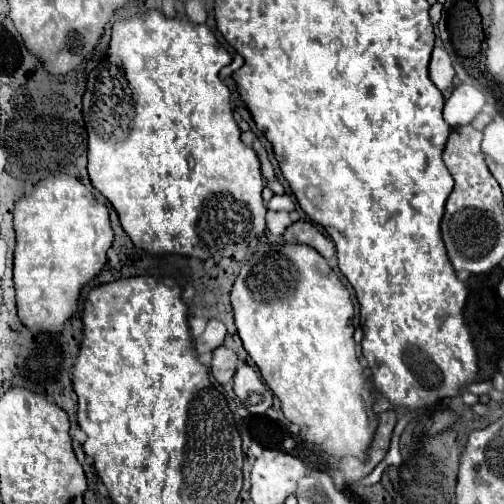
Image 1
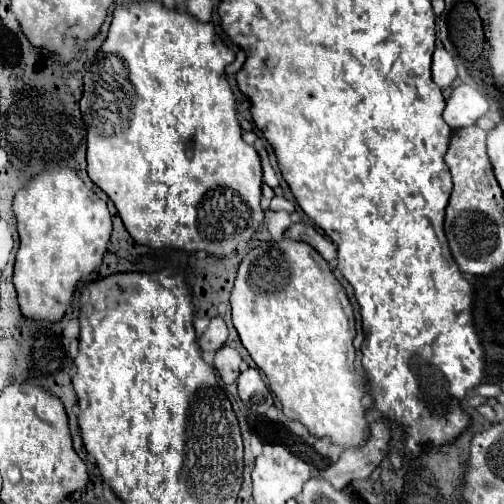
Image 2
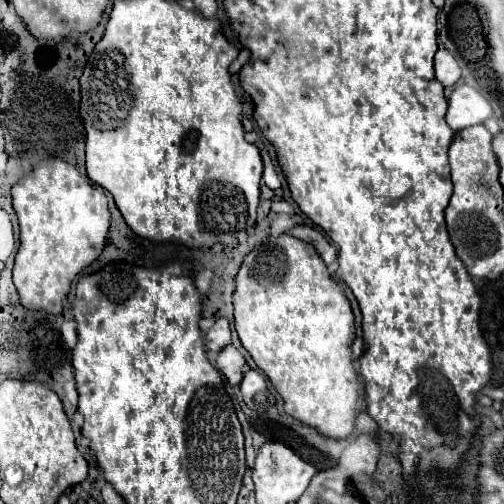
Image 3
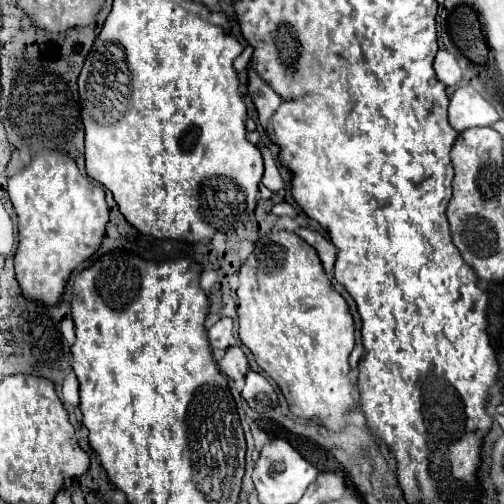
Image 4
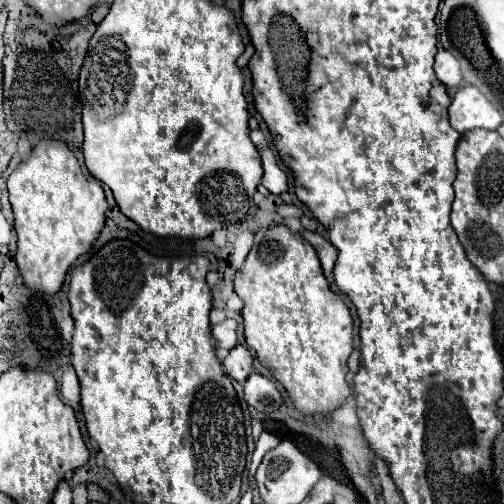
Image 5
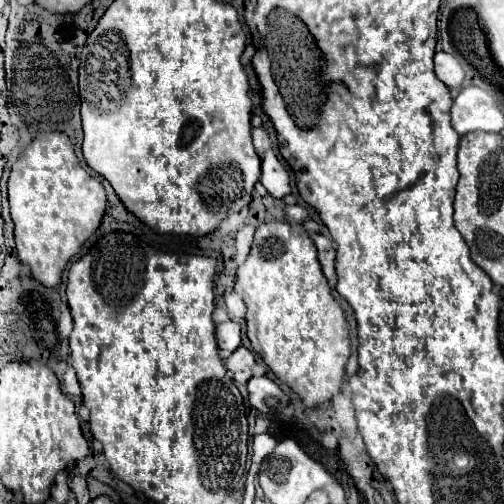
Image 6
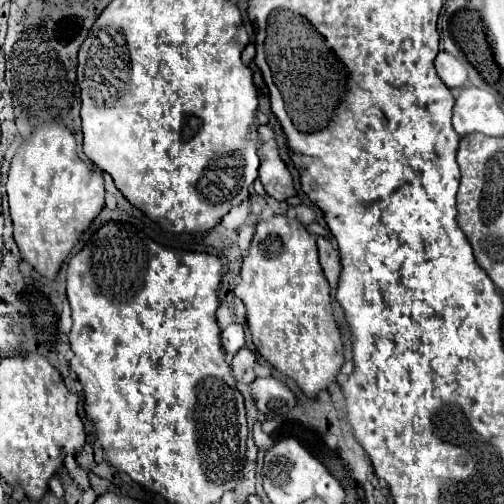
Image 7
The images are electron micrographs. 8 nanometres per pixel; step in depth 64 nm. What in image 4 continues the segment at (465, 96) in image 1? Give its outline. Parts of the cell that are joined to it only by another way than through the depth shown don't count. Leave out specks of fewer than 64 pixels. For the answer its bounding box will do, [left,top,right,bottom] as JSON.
[448,86,498,132]

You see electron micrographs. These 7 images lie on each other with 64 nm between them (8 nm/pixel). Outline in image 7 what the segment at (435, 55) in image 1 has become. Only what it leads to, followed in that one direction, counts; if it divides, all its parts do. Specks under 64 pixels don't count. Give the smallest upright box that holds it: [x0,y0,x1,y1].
[436,52,466,88]

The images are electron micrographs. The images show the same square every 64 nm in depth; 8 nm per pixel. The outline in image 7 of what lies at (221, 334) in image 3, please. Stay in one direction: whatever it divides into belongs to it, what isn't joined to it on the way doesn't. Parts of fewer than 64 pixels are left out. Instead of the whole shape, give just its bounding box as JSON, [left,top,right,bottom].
[222,324,244,354]

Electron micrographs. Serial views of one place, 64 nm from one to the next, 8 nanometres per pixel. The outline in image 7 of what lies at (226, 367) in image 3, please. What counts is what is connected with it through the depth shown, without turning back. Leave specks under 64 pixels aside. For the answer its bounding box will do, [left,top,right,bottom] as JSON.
[232,348,256,384]

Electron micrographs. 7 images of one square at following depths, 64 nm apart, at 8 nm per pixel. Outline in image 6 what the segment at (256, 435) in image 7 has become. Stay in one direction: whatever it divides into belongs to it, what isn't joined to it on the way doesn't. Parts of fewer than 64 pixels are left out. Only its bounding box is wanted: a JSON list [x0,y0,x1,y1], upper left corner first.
[248,433,277,474]

